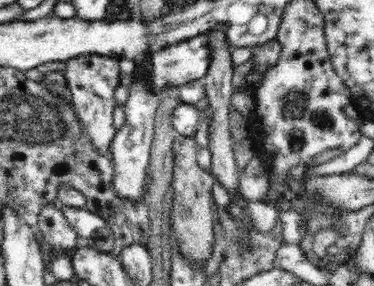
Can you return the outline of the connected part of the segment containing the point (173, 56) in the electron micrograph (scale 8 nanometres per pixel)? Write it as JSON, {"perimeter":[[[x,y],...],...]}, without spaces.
{"perimeter":[[[202,33],[186,41],[154,50],[149,62],[154,66],[152,86],[158,93],[167,86],[182,85],[203,80],[212,67],[210,36]]]}

